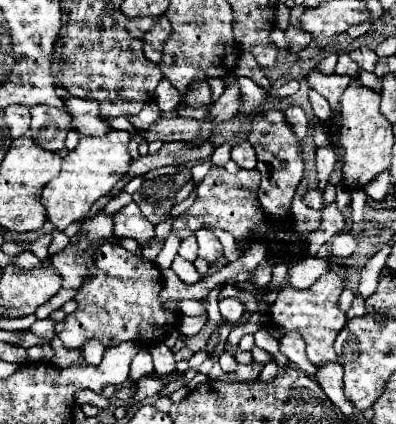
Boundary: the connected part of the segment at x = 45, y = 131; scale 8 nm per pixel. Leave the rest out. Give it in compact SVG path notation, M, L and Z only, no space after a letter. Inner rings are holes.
M31 106L31 138L49 152L61 152L65 148L69 122L71 116L61 108Z

